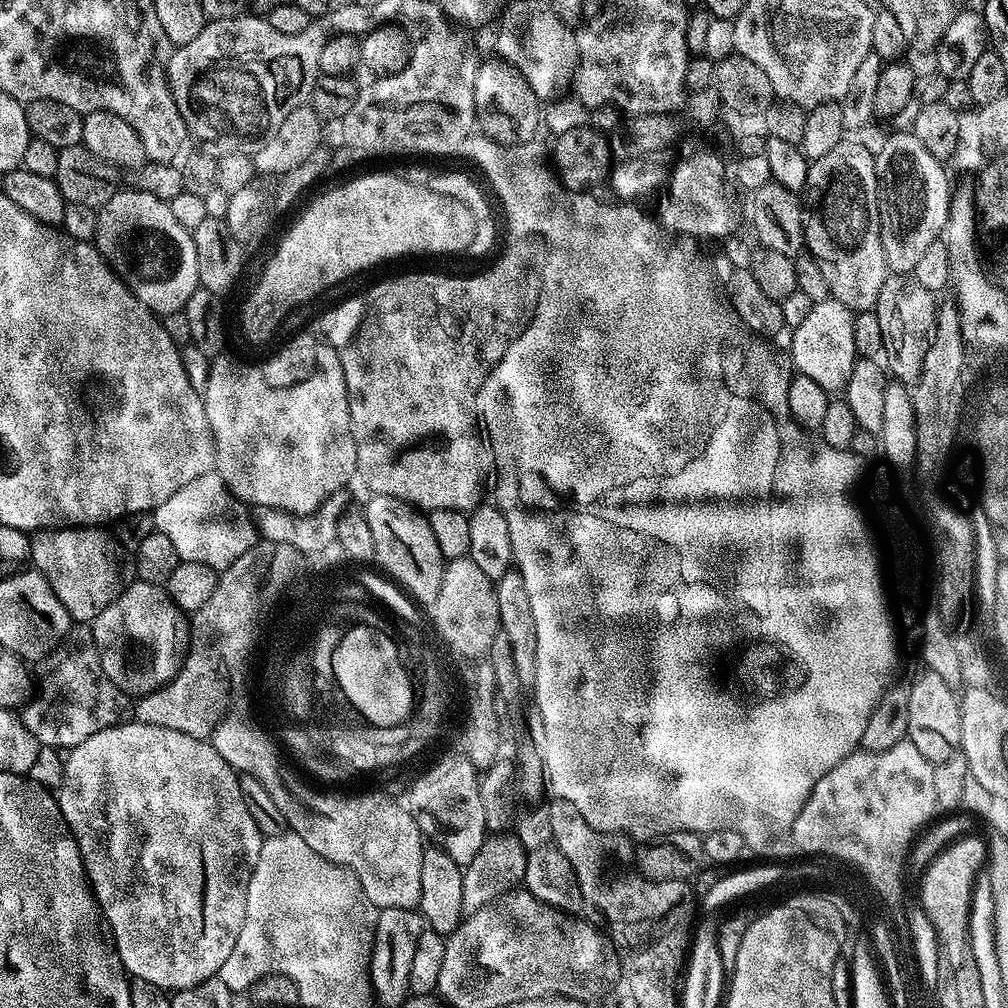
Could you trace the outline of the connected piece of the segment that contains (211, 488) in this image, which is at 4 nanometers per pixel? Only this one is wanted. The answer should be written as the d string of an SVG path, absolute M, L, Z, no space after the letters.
M216 470L182 486L178 494L172 494L162 506L158 506L154 513L154 528L170 538L181 560L202 562L202 566L217 570L228 568L258 543L249 505L229 490Z

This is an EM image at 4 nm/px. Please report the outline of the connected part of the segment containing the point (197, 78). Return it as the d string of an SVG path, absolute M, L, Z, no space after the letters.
M245 14L238 17L222 18L221 21L207 21L202 34L198 34L198 38L194 38L194 42L186 42L179 45L173 51L171 59L168 60L168 85L174 94L174 102L186 122L189 137L193 141L197 140L200 143L197 144L199 151L217 158L226 154L255 156L258 150L262 150L262 146L266 146L266 142L270 142L276 138L278 130L282 130L282 122L286 122L286 118L290 118L290 114L294 114L294 110L305 107L311 101L314 86L322 75L320 71L322 46L326 46L327 42L324 36L331 38L331 36L338 36L340 34L336 28L320 28L320 32L308 32L306 30L302 30L302 32L304 36L299 36L298 34L281 34L280 31L274 30L274 26L270 26L270 22L263 15Z

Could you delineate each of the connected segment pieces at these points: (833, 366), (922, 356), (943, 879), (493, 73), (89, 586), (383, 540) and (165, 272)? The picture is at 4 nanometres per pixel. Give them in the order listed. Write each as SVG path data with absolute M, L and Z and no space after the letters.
M831 298L813 304L810 315L802 321L802 326L791 329L792 352L790 363L797 373L818 382L822 390L829 394L843 393L848 385L850 370L854 370L856 347L854 346L855 315L842 302Z
M890 274L886 282L882 282L874 311L882 330L882 339L886 342L887 371L893 381L907 386L918 382L922 362L926 362L926 350L930 350L936 329L937 307L937 293L926 290L912 274Z
M969 834L953 841L944 848L919 877L920 898L918 904L924 908L925 914L933 923L938 945L938 954L941 959L950 957L954 948L968 948L968 918L969 906L972 900L973 884L978 873L986 864L986 844L976 834Z
M485 63L477 73L476 118L479 131L486 132L492 139L505 146L530 144L537 139L536 131L542 128L542 102L530 90L530 82L513 64Z
M96 526L40 530L30 540L30 560L35 571L41 572L50 582L58 602L66 606L73 621L90 622L114 598L122 594L130 580L130 560L107 531Z
M393 496L367 497L368 504L363 505L366 522L370 522L370 534L374 538L376 551L375 563L381 564L383 571L404 592L420 606L430 606L438 598L438 590L442 590L442 574L446 563L442 550L438 550L438 542L430 531L427 515L419 508L413 508L405 500Z
M116 192L110 202L98 209L94 243L120 281L161 318L171 312L182 312L190 302L190 294L200 287L198 250L194 250L192 233L174 219L168 201L154 198L154 194Z

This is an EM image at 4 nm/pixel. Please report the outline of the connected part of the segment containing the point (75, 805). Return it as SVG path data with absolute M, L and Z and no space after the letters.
M121 722L106 730L98 730L98 734L86 738L86 742L78 742L78 746L70 749L67 756L64 777L60 780L60 792L55 793L55 798L60 803L62 818L68 823L68 831L78 842L84 874L96 895L101 917L116 946L124 971L132 980L154 982L154 986L165 990L198 986L219 977L222 962L230 958L234 942L238 942L242 922L246 922L246 890L250 886L254 866L258 866L258 854L266 839L246 808L236 769L224 761L222 754L218 754L218 750L214 750L207 739L199 740L178 730L166 730L166 726L146 726L135 722Z

